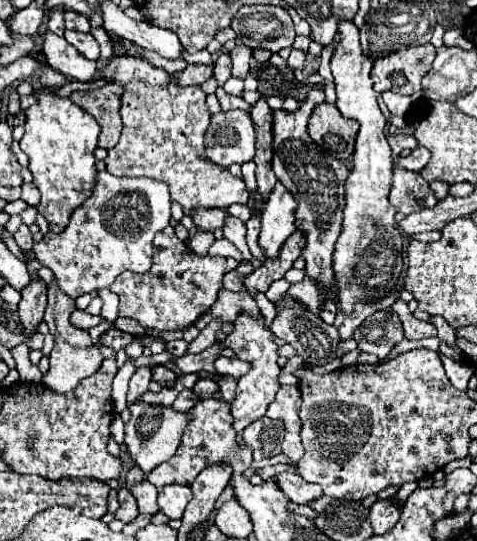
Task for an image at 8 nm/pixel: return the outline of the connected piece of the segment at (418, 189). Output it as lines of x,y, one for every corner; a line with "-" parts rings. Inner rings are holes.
393,164
393,182
389,192
389,202
399,212
411,214
425,208
433,208
437,204
437,198
419,172
409,172
409,170
403,170
399,164

